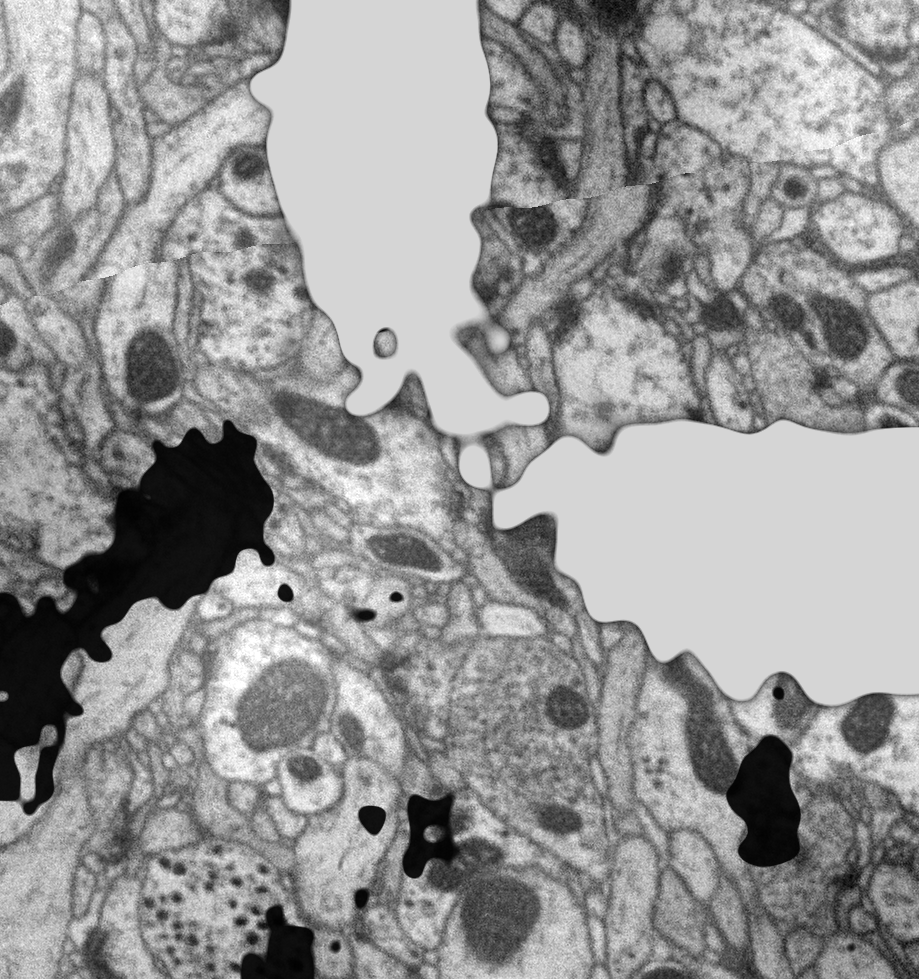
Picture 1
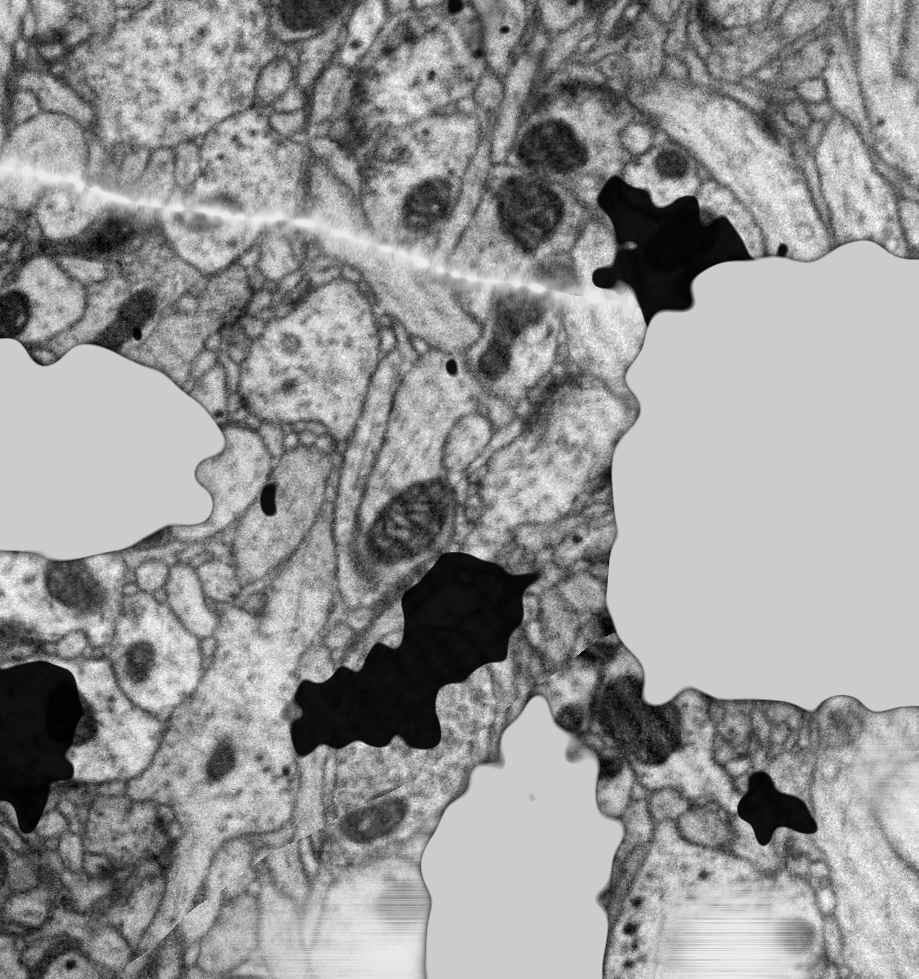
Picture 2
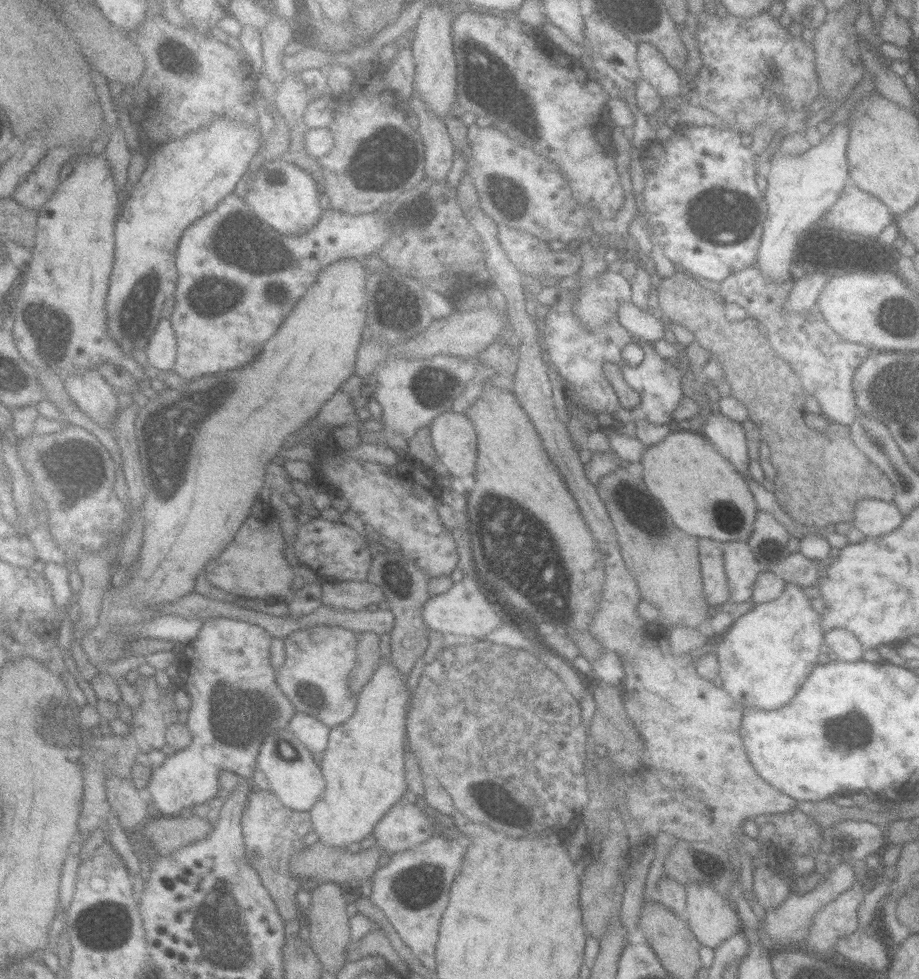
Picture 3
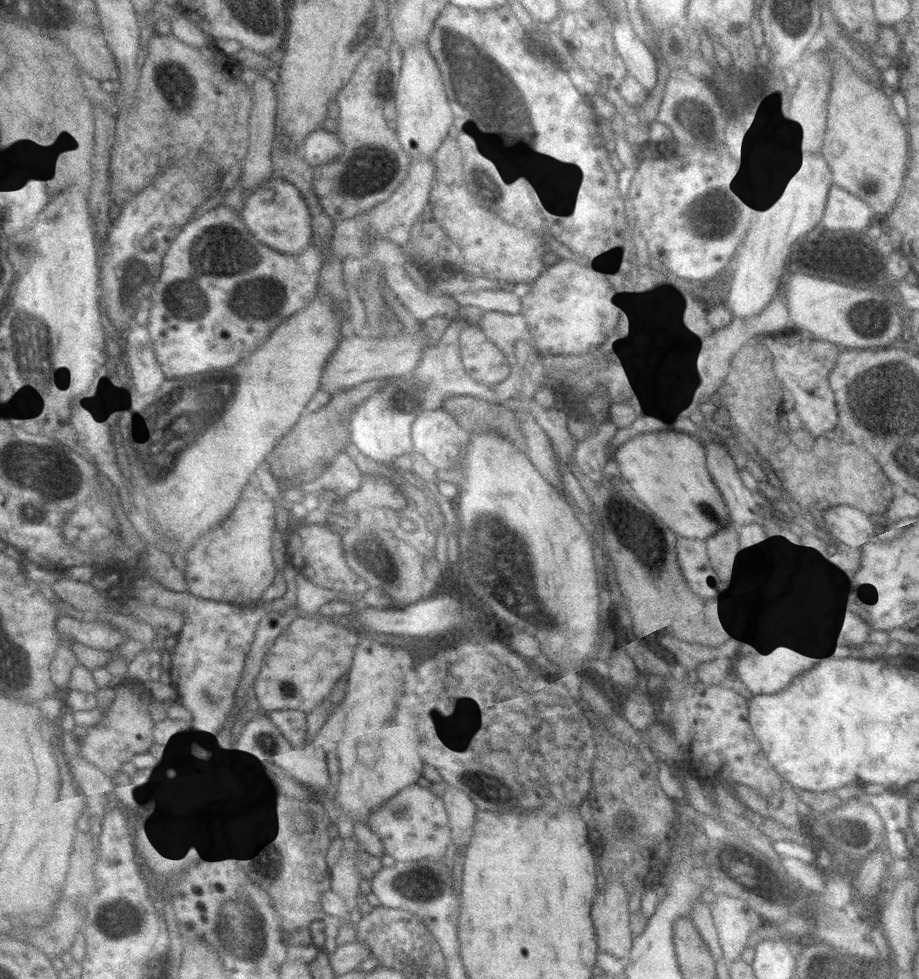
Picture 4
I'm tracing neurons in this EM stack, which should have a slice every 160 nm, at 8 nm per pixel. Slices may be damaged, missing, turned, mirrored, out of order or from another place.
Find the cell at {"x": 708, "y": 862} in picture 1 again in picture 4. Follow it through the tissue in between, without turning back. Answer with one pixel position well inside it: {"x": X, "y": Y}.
{"x": 735, "y": 921}

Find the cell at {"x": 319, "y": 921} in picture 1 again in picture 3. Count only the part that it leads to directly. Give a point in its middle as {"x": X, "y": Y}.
{"x": 363, "y": 767}

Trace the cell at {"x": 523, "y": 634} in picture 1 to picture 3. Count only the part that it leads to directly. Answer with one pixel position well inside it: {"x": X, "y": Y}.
{"x": 461, "y": 611}

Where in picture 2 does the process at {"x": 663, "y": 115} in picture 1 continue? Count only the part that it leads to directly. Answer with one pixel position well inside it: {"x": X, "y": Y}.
{"x": 276, "y": 78}

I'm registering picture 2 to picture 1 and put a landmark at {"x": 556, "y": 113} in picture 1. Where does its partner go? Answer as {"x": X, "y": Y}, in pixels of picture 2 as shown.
{"x": 372, "y": 104}

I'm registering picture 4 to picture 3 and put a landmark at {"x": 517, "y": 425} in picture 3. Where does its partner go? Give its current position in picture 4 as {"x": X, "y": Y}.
{"x": 503, "y": 430}

